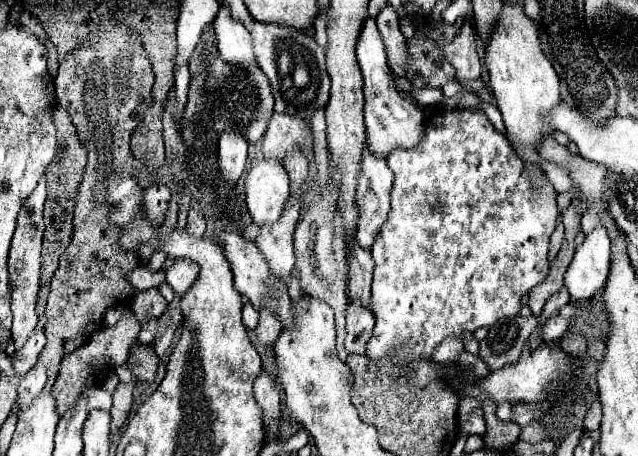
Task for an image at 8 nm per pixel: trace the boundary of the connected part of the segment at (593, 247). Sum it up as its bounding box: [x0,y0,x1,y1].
[565,224,611,302]

